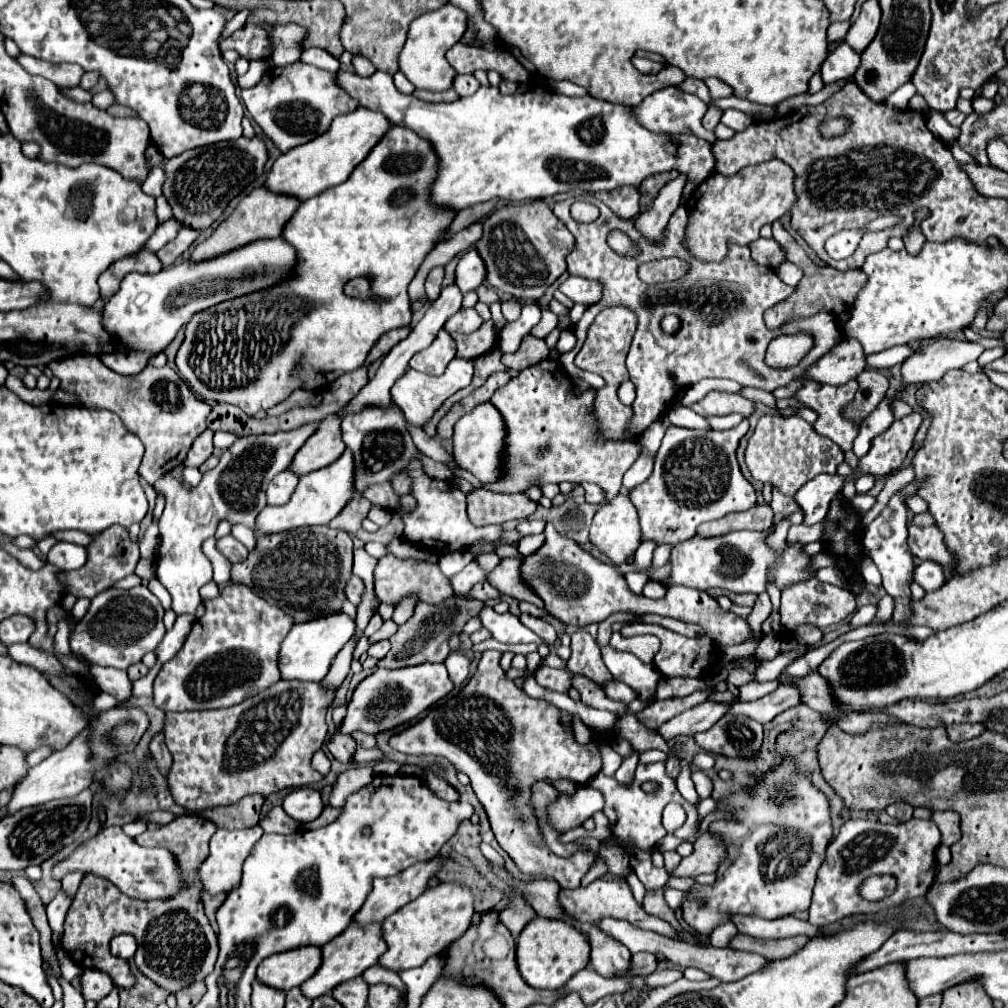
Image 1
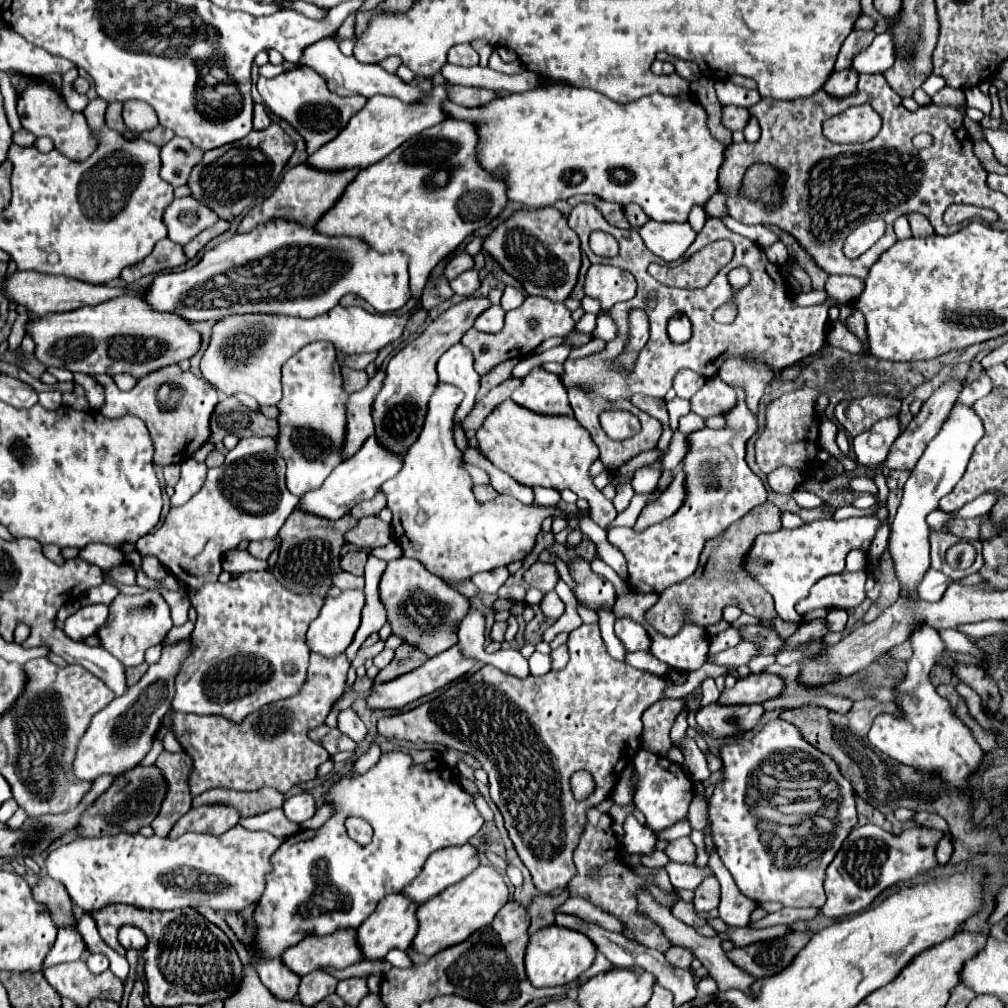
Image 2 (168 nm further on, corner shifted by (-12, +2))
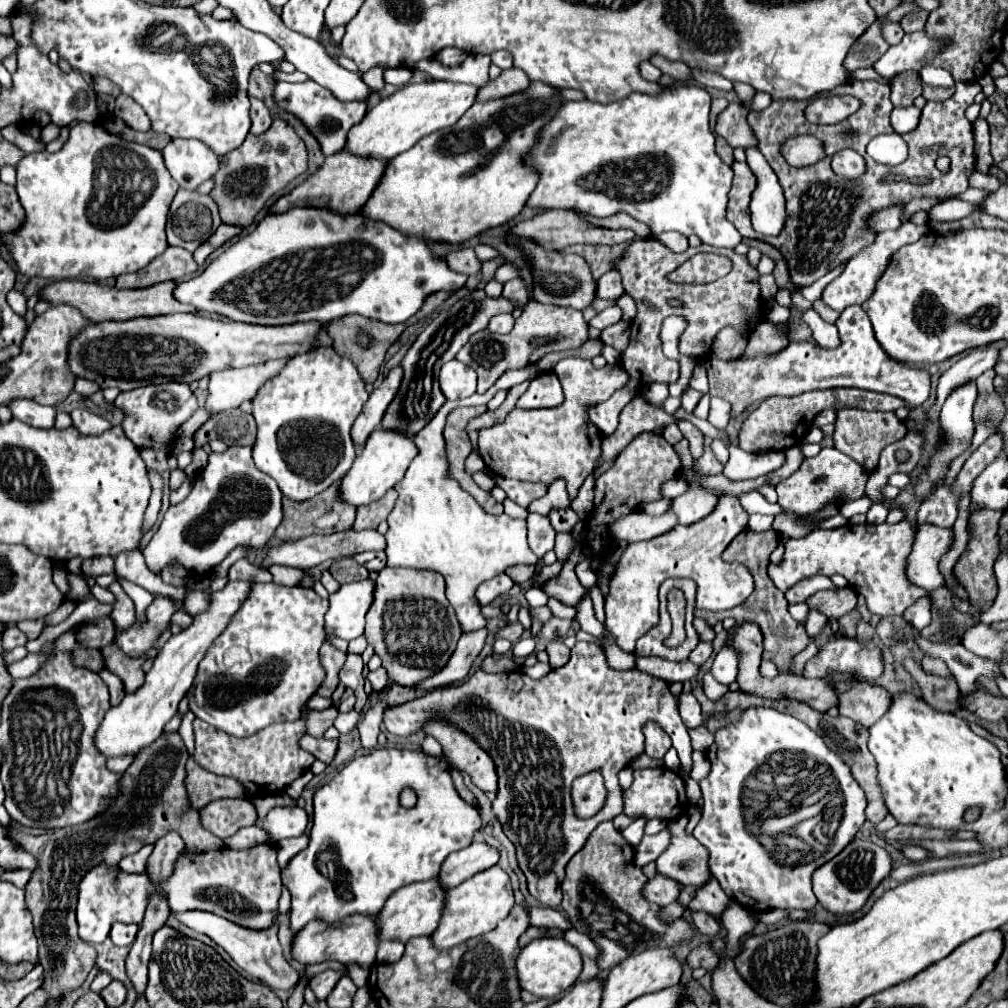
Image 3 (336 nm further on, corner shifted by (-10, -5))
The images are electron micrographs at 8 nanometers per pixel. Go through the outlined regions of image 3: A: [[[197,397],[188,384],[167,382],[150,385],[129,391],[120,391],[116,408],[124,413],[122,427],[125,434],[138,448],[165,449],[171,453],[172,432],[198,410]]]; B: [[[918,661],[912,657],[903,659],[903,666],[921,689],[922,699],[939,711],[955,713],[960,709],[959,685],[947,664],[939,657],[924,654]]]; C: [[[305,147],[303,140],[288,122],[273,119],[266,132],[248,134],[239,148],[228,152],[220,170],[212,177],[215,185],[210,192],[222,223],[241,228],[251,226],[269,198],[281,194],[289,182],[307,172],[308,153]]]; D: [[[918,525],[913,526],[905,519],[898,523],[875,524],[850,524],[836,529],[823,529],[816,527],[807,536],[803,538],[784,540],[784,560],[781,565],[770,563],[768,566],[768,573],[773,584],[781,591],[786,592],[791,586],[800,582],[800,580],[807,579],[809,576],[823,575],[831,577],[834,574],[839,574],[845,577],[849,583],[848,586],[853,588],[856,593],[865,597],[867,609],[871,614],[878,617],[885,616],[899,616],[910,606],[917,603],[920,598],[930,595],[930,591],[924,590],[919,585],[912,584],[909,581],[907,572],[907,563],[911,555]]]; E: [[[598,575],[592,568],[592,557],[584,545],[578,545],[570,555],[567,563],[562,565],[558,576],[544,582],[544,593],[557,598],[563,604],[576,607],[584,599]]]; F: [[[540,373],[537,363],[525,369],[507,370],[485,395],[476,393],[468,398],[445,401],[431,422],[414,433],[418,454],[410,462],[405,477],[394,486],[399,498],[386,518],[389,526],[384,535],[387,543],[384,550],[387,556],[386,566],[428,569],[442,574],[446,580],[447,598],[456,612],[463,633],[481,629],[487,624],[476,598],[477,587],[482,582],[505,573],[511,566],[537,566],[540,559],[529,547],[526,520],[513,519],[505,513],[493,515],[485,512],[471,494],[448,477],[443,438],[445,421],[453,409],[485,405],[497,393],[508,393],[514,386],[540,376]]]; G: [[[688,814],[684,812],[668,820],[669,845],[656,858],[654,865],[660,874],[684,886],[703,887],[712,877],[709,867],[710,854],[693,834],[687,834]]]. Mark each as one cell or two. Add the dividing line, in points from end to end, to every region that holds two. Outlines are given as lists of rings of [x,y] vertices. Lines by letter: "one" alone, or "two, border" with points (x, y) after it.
A: one
B: two, border (920, 661), (927, 671), (936, 675), (943, 677), (952, 675)
C: one
D: one
E: two, border (588, 556), (586, 555), (573, 567), (577, 579), (587, 589)
F: one
G: one

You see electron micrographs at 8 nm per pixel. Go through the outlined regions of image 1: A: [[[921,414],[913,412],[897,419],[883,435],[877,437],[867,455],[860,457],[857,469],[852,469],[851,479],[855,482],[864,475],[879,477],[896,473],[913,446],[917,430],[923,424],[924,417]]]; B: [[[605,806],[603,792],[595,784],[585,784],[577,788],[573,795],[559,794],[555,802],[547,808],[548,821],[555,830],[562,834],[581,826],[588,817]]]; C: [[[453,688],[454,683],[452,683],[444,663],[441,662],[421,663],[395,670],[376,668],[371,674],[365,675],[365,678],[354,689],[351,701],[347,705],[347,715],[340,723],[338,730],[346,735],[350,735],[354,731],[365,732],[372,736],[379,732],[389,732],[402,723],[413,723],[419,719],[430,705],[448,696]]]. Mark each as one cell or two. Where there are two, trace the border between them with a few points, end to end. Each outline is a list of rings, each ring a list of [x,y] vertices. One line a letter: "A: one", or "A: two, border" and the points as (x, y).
A: one
B: one
C: one

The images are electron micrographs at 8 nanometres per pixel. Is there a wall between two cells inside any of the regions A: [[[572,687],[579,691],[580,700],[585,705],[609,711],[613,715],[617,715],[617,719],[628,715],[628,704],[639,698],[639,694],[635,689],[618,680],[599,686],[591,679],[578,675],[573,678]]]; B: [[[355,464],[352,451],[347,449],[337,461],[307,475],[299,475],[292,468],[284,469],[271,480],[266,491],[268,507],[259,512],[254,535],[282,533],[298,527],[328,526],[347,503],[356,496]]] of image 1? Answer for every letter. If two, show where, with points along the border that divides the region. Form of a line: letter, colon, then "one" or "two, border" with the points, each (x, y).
A: two, border (602, 686), (602, 690), (610, 698), (621, 700), (627, 704)
B: two, border (302, 476), (286, 502), (268, 506)

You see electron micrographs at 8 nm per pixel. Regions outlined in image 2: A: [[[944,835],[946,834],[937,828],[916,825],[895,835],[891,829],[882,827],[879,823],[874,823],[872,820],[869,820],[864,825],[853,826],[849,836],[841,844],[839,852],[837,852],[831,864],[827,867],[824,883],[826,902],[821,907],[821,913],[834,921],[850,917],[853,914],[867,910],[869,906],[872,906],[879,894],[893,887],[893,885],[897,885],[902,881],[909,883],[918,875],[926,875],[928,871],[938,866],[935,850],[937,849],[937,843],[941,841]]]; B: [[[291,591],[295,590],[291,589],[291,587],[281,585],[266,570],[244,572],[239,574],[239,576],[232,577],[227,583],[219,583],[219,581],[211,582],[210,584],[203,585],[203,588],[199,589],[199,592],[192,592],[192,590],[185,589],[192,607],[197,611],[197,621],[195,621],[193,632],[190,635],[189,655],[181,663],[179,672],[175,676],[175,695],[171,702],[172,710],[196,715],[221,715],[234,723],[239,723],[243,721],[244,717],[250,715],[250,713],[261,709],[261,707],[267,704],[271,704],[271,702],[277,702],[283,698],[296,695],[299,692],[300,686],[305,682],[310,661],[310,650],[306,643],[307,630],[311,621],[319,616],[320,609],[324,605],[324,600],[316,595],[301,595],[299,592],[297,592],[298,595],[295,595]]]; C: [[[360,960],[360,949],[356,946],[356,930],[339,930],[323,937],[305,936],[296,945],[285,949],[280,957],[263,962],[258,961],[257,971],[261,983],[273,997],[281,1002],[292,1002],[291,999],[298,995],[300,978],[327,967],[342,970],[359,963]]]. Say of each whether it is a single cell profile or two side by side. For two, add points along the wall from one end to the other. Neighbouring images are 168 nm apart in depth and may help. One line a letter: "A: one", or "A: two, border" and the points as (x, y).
A: one
B: one
C: two, border (280, 957), (279, 959), (300, 977)

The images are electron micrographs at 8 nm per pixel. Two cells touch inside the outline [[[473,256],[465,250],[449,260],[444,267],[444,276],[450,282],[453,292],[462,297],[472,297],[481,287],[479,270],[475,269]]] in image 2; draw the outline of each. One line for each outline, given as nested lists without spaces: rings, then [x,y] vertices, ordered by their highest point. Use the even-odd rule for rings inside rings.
[[[463,250],[463,252],[458,253],[453,259],[449,260],[447,266],[444,267],[444,276],[447,278],[447,281],[453,281],[455,278],[459,278],[461,273],[473,268],[473,259],[472,255]]]
[[[475,266],[468,271],[459,275],[459,278],[450,281],[450,287],[453,292],[462,297],[472,297],[475,291],[481,287],[481,279],[479,277],[479,270]]]

